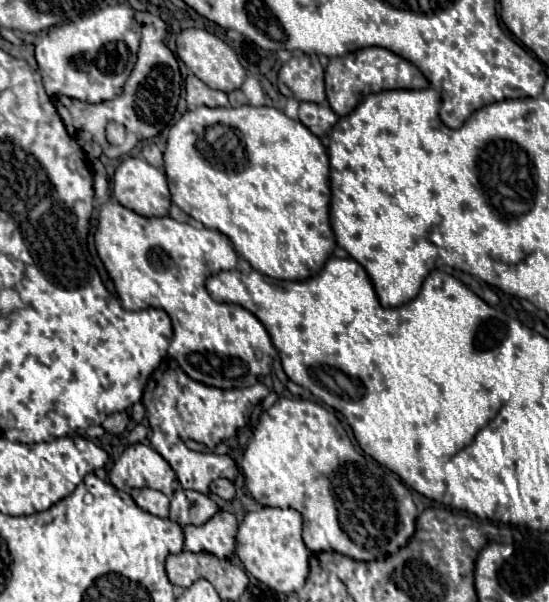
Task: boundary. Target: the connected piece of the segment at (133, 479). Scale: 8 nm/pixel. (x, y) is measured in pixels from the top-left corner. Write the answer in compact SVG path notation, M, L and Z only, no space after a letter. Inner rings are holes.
M134 443L122 453L112 467L110 481L116 489L150 487L162 491L166 497L172 497L180 487L176 473L166 465L164 457L144 443Z

